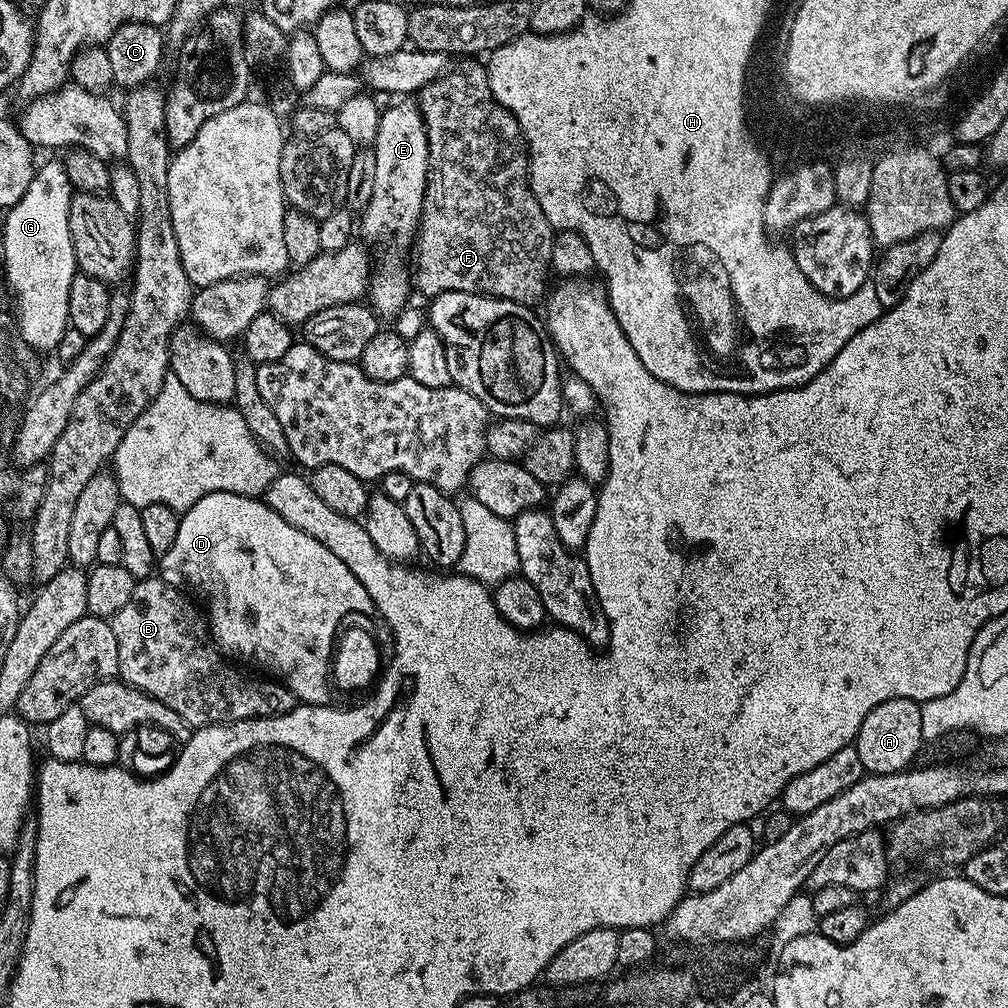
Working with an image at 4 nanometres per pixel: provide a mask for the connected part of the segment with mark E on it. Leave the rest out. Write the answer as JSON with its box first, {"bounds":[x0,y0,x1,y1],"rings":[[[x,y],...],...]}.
{"bounds":[358,102,428,314],"rings":[[[396,102],[393,108],[385,107],[380,113],[380,121],[378,122],[378,134],[374,141],[374,151],[376,153],[376,161],[378,167],[376,173],[374,173],[374,194],[370,194],[370,202],[364,208],[363,212],[358,216],[358,232],[362,237],[363,243],[370,246],[371,255],[374,257],[374,263],[370,268],[370,279],[368,282],[368,294],[367,299],[370,301],[371,307],[375,309],[377,313],[383,314],[383,312],[390,312],[390,314],[396,314],[400,312],[402,308],[409,303],[408,300],[408,284],[410,288],[410,268],[404,265],[404,259],[409,259],[410,249],[413,247],[416,233],[420,231],[420,219],[424,213],[424,195],[428,189],[428,135],[426,134],[426,126],[424,125],[424,119],[420,113],[419,107],[412,102]]]}

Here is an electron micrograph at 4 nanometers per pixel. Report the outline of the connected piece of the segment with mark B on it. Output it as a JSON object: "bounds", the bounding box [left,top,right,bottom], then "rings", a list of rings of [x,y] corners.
{"bounds":[110,575,297,729],"rings":[[[159,575],[137,580],[130,602],[118,610],[110,623],[114,638],[118,638],[119,679],[170,706],[170,710],[193,729],[205,728],[208,724],[257,720],[259,716],[281,716],[297,707],[296,696],[285,684],[275,678],[239,672],[232,665],[235,663],[225,659],[211,642],[205,643],[204,660],[195,664],[192,659],[208,632],[205,613],[191,595],[161,580]]]}

